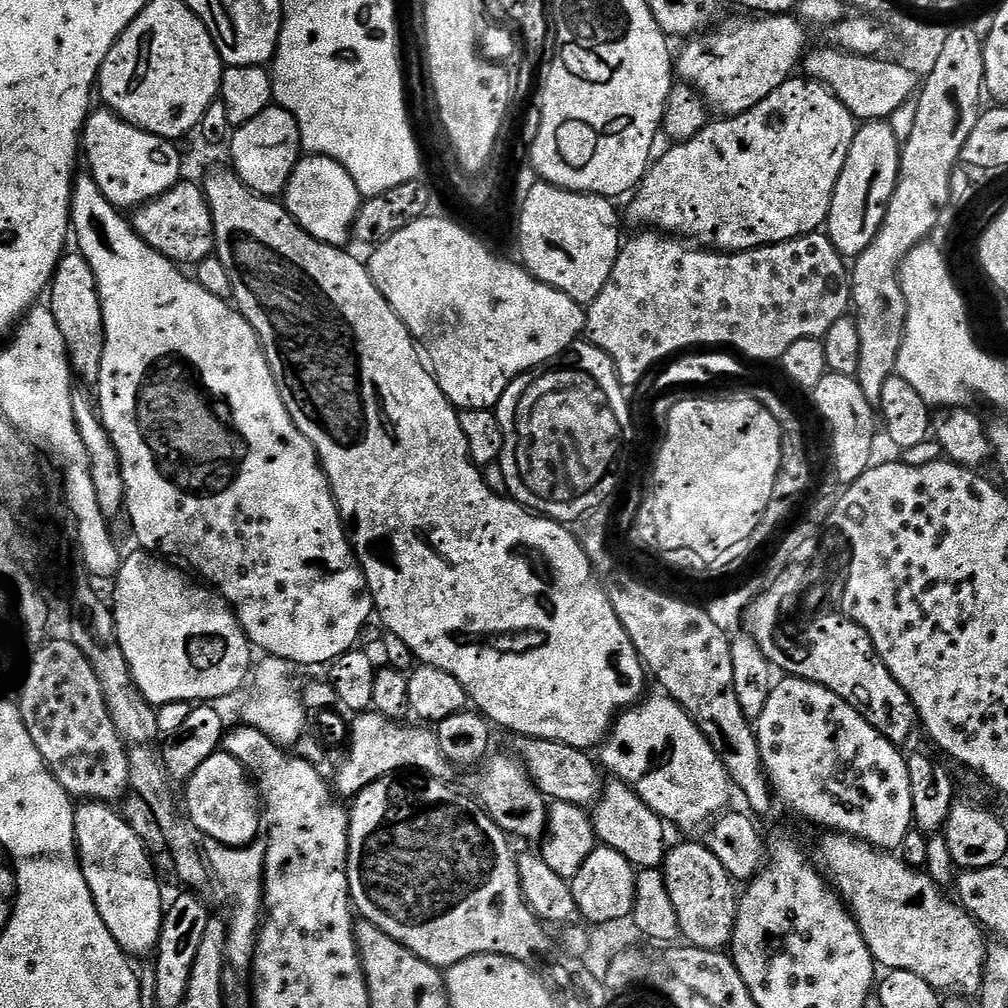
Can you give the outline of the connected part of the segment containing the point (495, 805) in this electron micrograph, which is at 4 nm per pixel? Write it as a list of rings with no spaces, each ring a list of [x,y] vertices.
[[[515,755],[494,756],[483,765],[485,768],[480,776],[479,803],[488,817],[503,832],[508,833],[509,837],[525,836],[528,840],[534,839],[535,836],[543,837],[548,828],[549,801],[532,781],[527,767]]]

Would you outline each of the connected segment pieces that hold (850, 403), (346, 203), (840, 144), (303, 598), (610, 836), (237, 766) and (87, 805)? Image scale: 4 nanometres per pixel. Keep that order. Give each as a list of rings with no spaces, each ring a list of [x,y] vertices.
[[[828,371],[822,382],[810,389],[810,396],[832,435],[832,464],[836,467],[836,476],[841,485],[850,485],[862,478],[865,470],[874,463],[872,451],[876,448],[876,428],[878,432],[877,409],[869,403],[866,394],[862,394],[862,386],[855,376],[837,372]]]
[[[308,154],[296,164],[294,174],[290,174],[282,203],[306,234],[323,244],[344,248],[347,240],[353,239],[352,223],[356,220],[362,197],[358,186],[354,186],[354,178],[350,178],[348,171],[336,160]]]
[[[790,78],[778,86],[774,94],[749,112],[717,119],[717,124],[709,122],[694,138],[673,143],[669,152],[661,156],[659,153],[631,197],[629,218],[640,224],[636,226],[691,238],[722,252],[765,248],[767,244],[821,231],[828,223],[830,198],[834,186],[838,186],[838,174],[846,166],[846,154],[850,154],[858,121],[825,84],[796,79]]]
[[[80,174],[75,177],[72,186],[70,232],[74,237],[74,244],[76,240],[75,247],[86,258],[86,262],[90,262],[90,270],[94,270],[94,278],[98,282],[104,323],[98,411],[100,421],[112,439],[112,445],[120,459],[124,506],[126,516],[132,519],[132,532],[140,543],[137,545],[145,552],[159,554],[169,561],[179,562],[185,569],[195,573],[201,581],[215,586],[224,597],[224,601],[236,613],[242,630],[248,635],[248,641],[259,651],[261,648],[261,653],[287,660],[292,666],[331,665],[332,661],[337,660],[342,654],[357,647],[359,640],[356,639],[363,634],[368,619],[373,619],[374,616],[372,595],[364,571],[356,561],[356,553],[352,551],[350,537],[340,519],[340,511],[336,509],[336,499],[332,496],[332,488],[328,485],[328,478],[320,466],[320,457],[317,456],[314,446],[300,433],[298,426],[294,426],[278,394],[274,374],[266,362],[266,354],[262,350],[260,339],[256,337],[256,331],[229,301],[210,294],[210,290],[203,288],[199,280],[189,273],[188,277],[183,267],[177,266],[161,252],[150,247],[136,233],[129,217],[121,209],[115,208],[106,198],[106,194],[102,194],[102,190],[98,190],[91,175]]]
[[[615,778],[609,779],[605,783],[604,791],[600,793],[600,801],[591,809],[590,817],[597,841],[603,847],[618,850],[618,854],[622,854],[633,866],[640,870],[660,868],[663,865],[664,857],[667,856],[670,847],[668,836],[664,833],[664,828],[666,829],[665,821],[661,820],[660,815],[648,806],[644,799],[628,784],[624,784],[623,781]]]
[[[217,750],[213,756],[206,758],[206,762],[194,770],[185,788],[188,789],[182,792],[182,800],[186,805],[187,819],[197,833],[205,832],[209,841],[230,848],[242,848],[261,835],[262,801],[258,789],[240,761],[229,752]]]
[[[91,799],[76,808],[76,847],[80,869],[90,886],[94,906],[106,922],[106,930],[129,957],[147,957],[155,953],[164,925],[166,900],[160,897],[157,869],[127,820],[111,803]]]

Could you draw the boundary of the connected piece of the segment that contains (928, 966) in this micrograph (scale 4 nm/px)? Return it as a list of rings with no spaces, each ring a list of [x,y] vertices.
[[[828,830],[823,835],[816,844],[815,863],[822,869],[829,885],[847,904],[848,911],[856,920],[858,930],[877,965],[881,969],[894,972],[910,970],[918,974],[918,978],[926,978],[932,988],[944,994],[979,993],[984,987],[986,943],[984,944],[985,933],[975,916],[965,911],[955,899],[947,900],[940,893],[943,892],[941,885],[936,884],[927,871],[907,864],[899,855],[876,848],[873,844],[867,844],[864,840],[858,840],[844,832]]]

